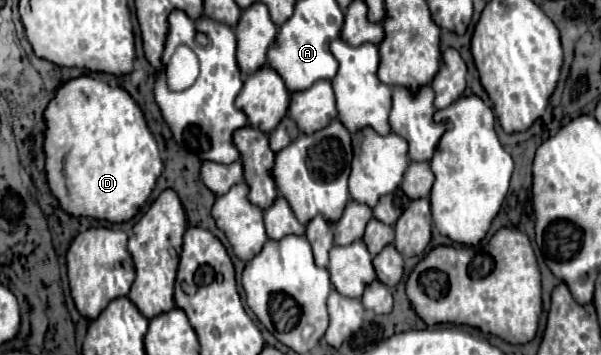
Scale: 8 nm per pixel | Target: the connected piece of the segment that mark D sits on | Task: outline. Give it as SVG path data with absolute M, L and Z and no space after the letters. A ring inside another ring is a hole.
M81 75L65 81L55 97L49 101L45 117L45 171L47 183L61 209L75 217L93 217L111 223L129 221L149 199L157 177L163 171L163 163L157 151L157 143L147 129L145 117L133 97L121 89L111 87L105 81Z

